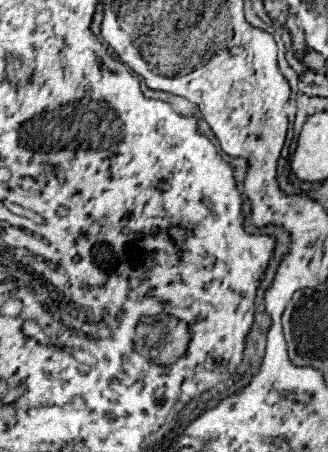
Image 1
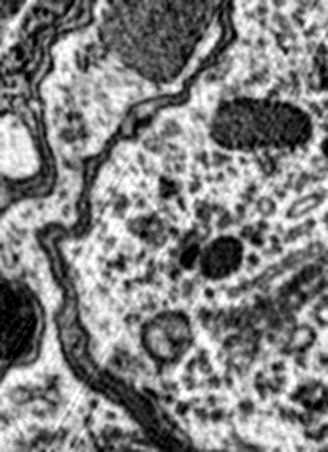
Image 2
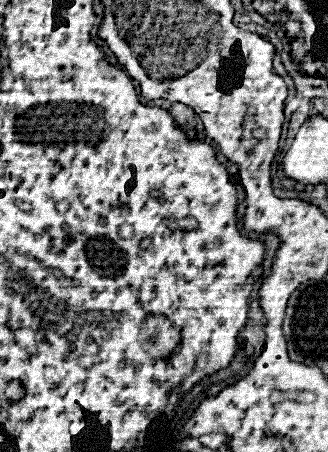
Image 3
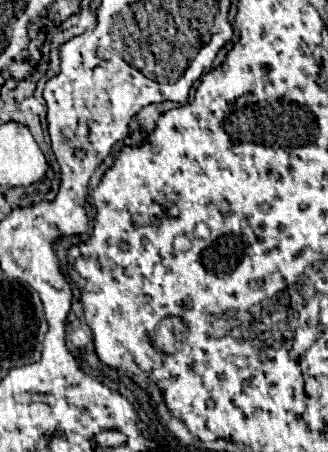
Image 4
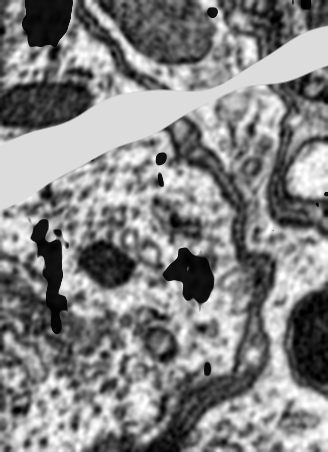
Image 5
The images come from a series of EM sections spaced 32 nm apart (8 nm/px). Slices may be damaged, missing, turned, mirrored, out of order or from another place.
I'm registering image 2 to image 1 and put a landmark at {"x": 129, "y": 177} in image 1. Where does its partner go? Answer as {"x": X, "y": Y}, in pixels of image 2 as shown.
{"x": 203, "y": 177}

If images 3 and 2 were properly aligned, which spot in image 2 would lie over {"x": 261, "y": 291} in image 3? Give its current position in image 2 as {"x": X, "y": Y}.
{"x": 66, "y": 291}

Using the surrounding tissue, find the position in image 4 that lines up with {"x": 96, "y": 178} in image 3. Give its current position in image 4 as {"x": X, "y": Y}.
{"x": 231, "y": 178}

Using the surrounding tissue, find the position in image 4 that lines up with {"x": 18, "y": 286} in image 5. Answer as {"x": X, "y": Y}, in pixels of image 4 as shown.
{"x": 316, "y": 267}

